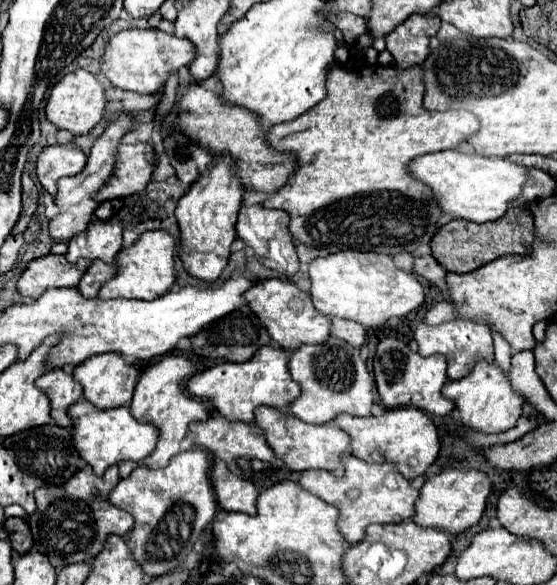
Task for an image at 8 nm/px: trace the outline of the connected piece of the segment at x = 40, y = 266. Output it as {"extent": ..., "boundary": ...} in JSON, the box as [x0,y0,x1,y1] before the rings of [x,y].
{"extent":[18,254,92,298],"boundary":[[[48,254],[32,260],[18,280],[18,292],[26,298],[40,298],[42,292],[50,286],[54,288],[76,288],[80,282],[80,274],[88,270],[92,262],[80,258],[70,264],[64,256]]]}

